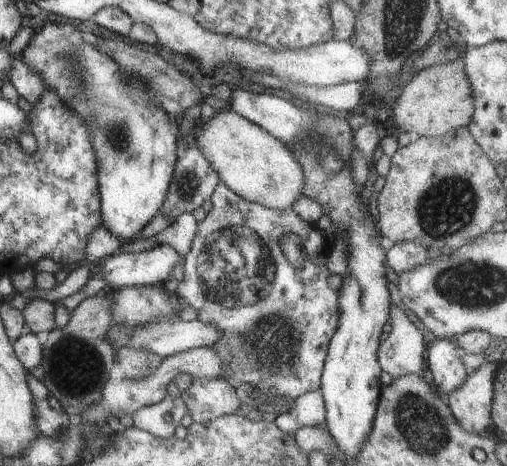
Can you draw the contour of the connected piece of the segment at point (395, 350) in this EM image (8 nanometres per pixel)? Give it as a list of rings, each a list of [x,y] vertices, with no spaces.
[[[390,304],[387,323],[391,325],[391,331],[376,351],[381,371],[393,378],[410,373],[420,375],[426,341],[422,332],[409,322],[401,306]]]

